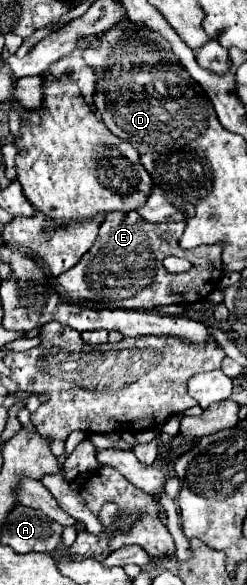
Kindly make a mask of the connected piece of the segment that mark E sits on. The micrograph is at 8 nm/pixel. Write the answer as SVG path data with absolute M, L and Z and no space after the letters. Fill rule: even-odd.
M128 211L128 213L108 213L108 217L102 221L100 231L98 231L98 239L94 241L94 245L88 249L88 253L68 271L64 271L62 275L58 275L54 279L56 289L62 297L66 297L68 301L74 303L86 303L88 307L94 309L102 309L104 303L110 303L112 309L142 309L142 311L152 311L156 307L166 307L166 305L192 305L192 303L200 303L202 299L206 299L216 285L220 285L220 279L224 275L222 269L222 245L200 245L196 249L182 249L178 245L180 235L184 233L186 223L150 223L146 221L138 211ZM168 231L170 233L170 241L160 241L160 235ZM168 255L176 255L176 257L184 257L188 261L194 263L194 267L188 273L168 273L162 267L162 259Z

